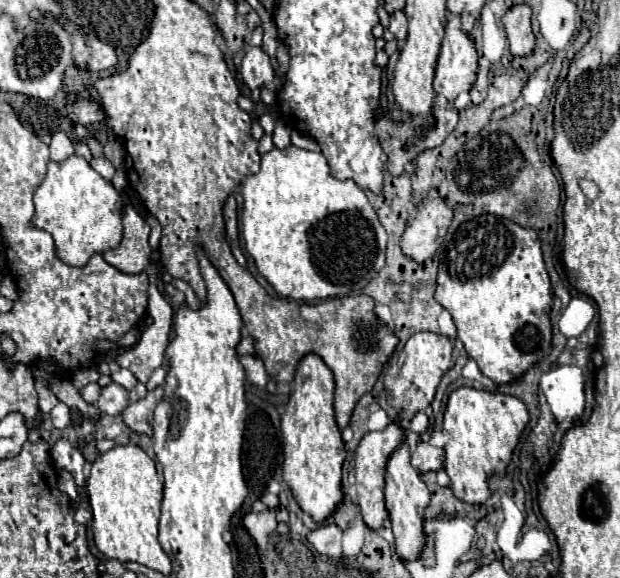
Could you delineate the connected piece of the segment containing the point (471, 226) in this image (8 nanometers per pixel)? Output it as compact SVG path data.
M482 215L462 223L440 259L434 299L452 313L458 327L458 339L464 343L470 359L474 359L480 371L496 383L512 383L520 379L550 349L552 285L542 259L540 239L532 229L524 229L496 215Z

